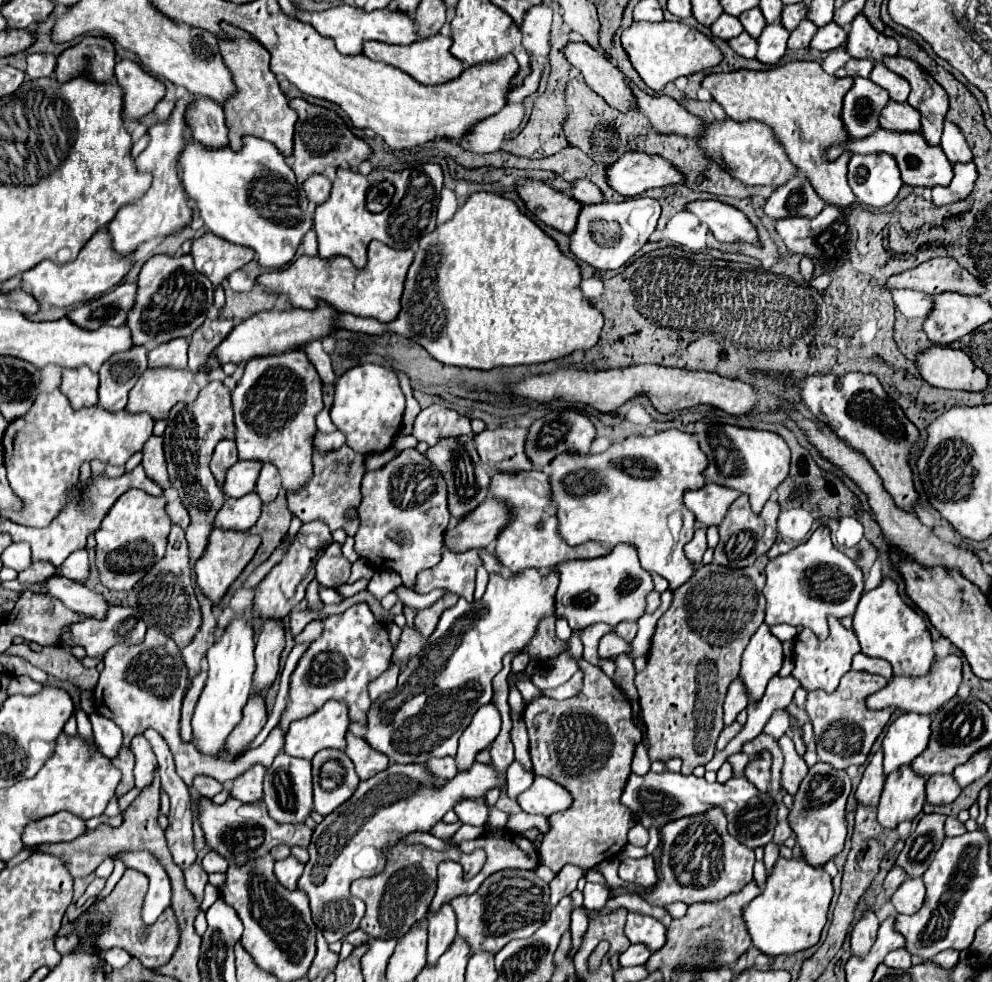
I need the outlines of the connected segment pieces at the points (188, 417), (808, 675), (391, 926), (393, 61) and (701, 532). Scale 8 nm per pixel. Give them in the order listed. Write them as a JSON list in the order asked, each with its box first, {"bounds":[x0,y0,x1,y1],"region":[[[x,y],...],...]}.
[{"bounds":[164,380,236,562],"region":[[[212,380],[208,386],[204,386],[194,402],[176,404],[170,410],[168,426],[164,432],[164,452],[168,462],[170,484],[178,490],[180,500],[188,508],[192,518],[190,526],[186,528],[186,540],[190,544],[192,562],[198,556],[202,556],[202,548],[206,548],[214,516],[218,514],[218,510],[226,500],[224,490],[216,484],[210,472],[210,456],[216,444],[224,438],[236,438],[236,426],[234,426],[230,390],[220,380]]]},{"bounds":[792,618,860,692],"region":[[[830,618],[830,636],[822,642],[814,636],[814,632],[810,632],[808,628],[804,628],[794,642],[794,672],[792,676],[800,680],[802,688],[806,690],[826,690],[826,692],[834,692],[834,688],[838,686],[840,678],[850,670],[850,662],[854,658],[854,654],[860,652],[860,644],[858,638],[852,630],[844,628],[840,624],[840,620]]]},{"bounds":[352,842,462,938],"region":[[[398,842],[390,854],[384,872],[370,878],[358,878],[352,884],[352,894],[366,902],[366,914],[360,920],[360,928],[374,938],[402,938],[418,920],[428,912],[428,906],[436,892],[436,868],[442,860],[460,860],[462,852],[450,850],[430,850],[422,844],[406,846]]]},{"bounds":[364,34,464,84],"region":[[[436,34],[432,38],[416,40],[412,44],[386,44],[386,42],[372,40],[372,42],[364,44],[364,54],[370,60],[386,62],[386,64],[390,64],[394,68],[404,70],[406,74],[410,74],[420,84],[444,84],[448,80],[458,78],[464,72],[464,64],[450,54],[450,46],[452,46],[452,38]]]},{"bounds":[686,526,706,564],"region":[[[706,526],[698,528],[696,534],[694,534],[694,538],[688,542],[686,556],[690,556],[690,560],[694,560],[696,564],[700,564],[704,550],[706,550]]]}]

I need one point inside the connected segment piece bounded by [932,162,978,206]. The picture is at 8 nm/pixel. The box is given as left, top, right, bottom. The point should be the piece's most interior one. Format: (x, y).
(965, 175)

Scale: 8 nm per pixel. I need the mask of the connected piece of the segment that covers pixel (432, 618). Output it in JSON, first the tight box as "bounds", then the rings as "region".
{"bounds":[414,592,458,636],"region":[[[448,592],[442,600],[438,600],[436,604],[432,604],[430,608],[424,608],[424,610],[416,612],[416,618],[414,618],[416,630],[420,630],[424,636],[430,636],[430,634],[436,630],[436,624],[438,624],[438,620],[440,620],[440,614],[442,614],[446,608],[454,606],[456,602],[458,602],[458,596],[454,596],[454,594]]]}

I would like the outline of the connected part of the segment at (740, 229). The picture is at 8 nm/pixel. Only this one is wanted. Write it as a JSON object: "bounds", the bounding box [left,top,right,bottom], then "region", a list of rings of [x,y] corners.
{"bounds":[686,200,756,242],"region":[[[694,200],[686,204],[686,210],[690,210],[692,214],[696,214],[700,218],[700,222],[704,222],[708,226],[708,230],[716,236],[716,240],[720,242],[756,242],[756,228],[750,224],[750,220],[746,218],[744,212],[740,212],[734,206],[722,204],[718,200]]]}

